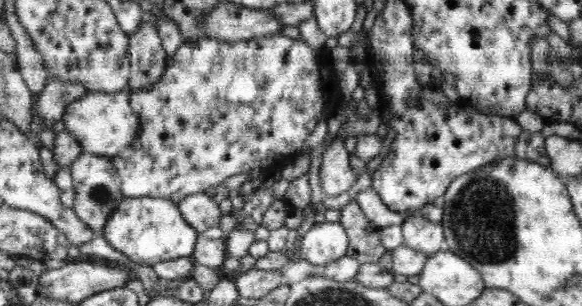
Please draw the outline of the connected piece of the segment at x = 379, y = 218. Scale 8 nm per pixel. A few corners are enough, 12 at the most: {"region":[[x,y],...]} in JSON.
{"region":[[370,186],[356,203],[379,228],[402,225],[414,213],[391,211]]}

